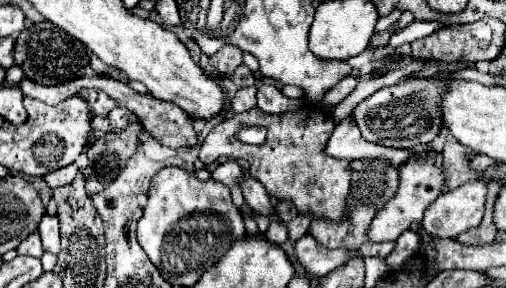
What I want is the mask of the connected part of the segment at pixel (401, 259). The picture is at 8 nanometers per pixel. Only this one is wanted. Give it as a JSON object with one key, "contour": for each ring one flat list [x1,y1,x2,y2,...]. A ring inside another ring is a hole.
{"contour":[[412,230,402,232,402,236,396,240,394,252,386,258,386,264,388,264,390,272,398,272,398,268,400,268,410,256,414,256,418,248,420,248,420,234,412,232]]}

